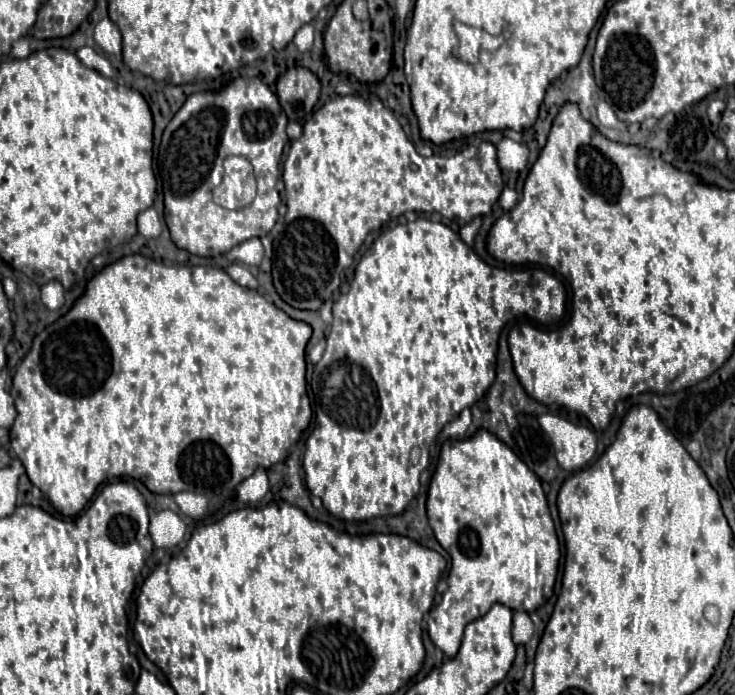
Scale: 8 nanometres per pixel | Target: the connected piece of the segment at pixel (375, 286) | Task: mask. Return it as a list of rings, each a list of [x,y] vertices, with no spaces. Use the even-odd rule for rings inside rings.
[[[416,219],[408,221],[404,225],[396,225],[392,229],[386,229],[366,251],[366,255],[356,265],[354,281],[350,285],[350,291],[346,295],[340,295],[340,299],[334,303],[332,313],[334,321],[330,327],[330,335],[326,339],[326,351],[312,373],[312,393],[314,393],[314,431],[310,433],[306,441],[304,451],[304,471],[306,471],[306,485],[312,495],[322,499],[322,505],[344,521],[368,521],[374,517],[388,517],[388,515],[400,515],[407,508],[412,497],[418,495],[421,484],[421,473],[429,466],[430,443],[436,441],[438,433],[456,419],[464,409],[472,407],[484,395],[484,391],[494,383],[496,379],[496,351],[498,351],[498,335],[502,327],[514,319],[514,305],[524,305],[526,313],[536,313],[532,319],[536,319],[540,325],[552,325],[564,319],[566,313],[566,289],[562,281],[558,281],[552,273],[540,269],[540,279],[534,279],[534,271],[526,267],[524,271],[506,271],[486,265],[462,239],[458,233],[454,233],[444,223],[434,223],[430,219]]]

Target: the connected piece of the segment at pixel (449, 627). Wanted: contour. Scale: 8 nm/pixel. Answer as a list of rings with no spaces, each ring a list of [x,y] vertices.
[[[480,429],[470,439],[452,439],[442,445],[426,505],[434,537],[452,559],[452,567],[446,579],[448,591],[444,593],[442,603],[428,613],[428,635],[448,659],[454,659],[462,643],[464,627],[484,617],[494,603],[502,601],[502,605],[512,611],[534,613],[554,595],[560,543],[538,477],[526,467],[524,461],[516,457],[512,449],[508,449],[504,443],[500,443],[500,439],[496,439],[496,435],[484,429]]]

